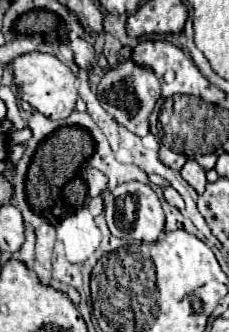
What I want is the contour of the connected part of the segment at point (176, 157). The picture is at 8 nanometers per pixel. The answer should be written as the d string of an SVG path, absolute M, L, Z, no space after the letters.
M160 145L159 157L160 160L163 161L165 165L167 165L167 167L173 167L173 169L181 169L181 167L183 167L186 162L185 157L181 157L181 155L185 154L174 152L164 145Z

